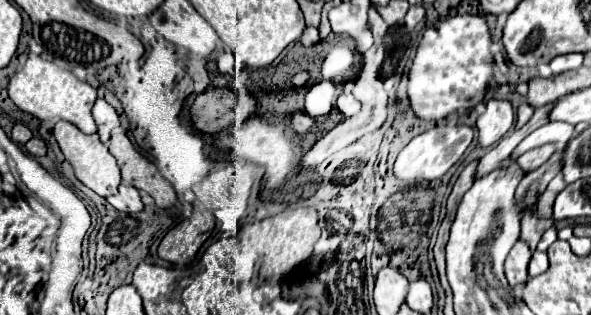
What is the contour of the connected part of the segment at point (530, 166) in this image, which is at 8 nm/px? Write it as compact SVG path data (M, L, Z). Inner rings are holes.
M546 144L546 146L540 146L540 148L528 150L528 152L524 152L524 154L518 158L518 166L520 166L524 172L532 172L532 170L536 170L540 164L544 164L554 150L556 150L554 144Z

